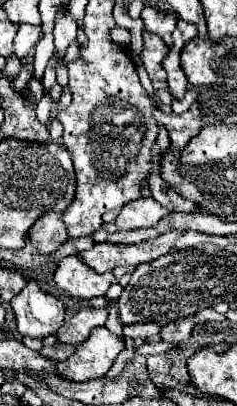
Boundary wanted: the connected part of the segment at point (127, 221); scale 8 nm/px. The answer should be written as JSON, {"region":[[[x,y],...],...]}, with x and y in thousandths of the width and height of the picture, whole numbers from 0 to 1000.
{"region":[[[641,485],[624,490],[574,490],[515,510],[506,530],[489,534],[489,554],[506,569],[557,569],[557,564],[616,564],[658,554],[684,534],[700,534],[717,520],[684,510]]]}

